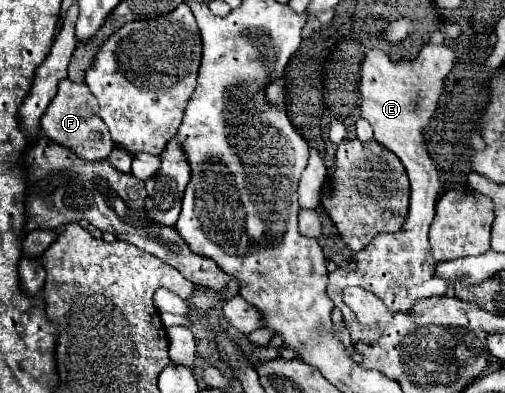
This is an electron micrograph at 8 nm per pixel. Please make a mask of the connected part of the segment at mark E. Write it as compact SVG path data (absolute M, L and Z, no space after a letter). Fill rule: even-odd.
M431 44L431 50L421 48L415 60L391 62L385 52L371 50L365 62L361 64L361 116L369 120L375 132L375 140L379 140L383 146L389 146L389 150L395 152L403 162L411 182L411 204L409 214L399 232L375 236L371 244L363 248L363 252L353 254L349 266L337 268L329 274L327 294L335 302L335 306L341 308L343 320L351 328L353 342L373 342L379 338L379 330L359 328L355 314L349 310L347 304L343 304L343 288L361 286L379 296L387 308L399 312L411 310L411 306L419 298L445 296L447 292L447 284L435 276L435 260L431 258L427 240L427 232L435 216L435 202L441 188L441 170L427 152L423 130L437 108L439 96L443 92L443 80L451 72L453 60L455 54L451 48L443 44Z

